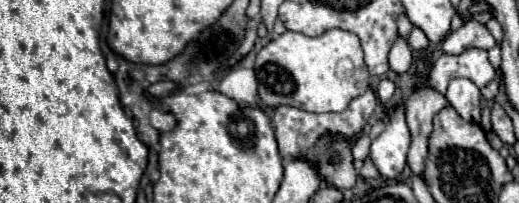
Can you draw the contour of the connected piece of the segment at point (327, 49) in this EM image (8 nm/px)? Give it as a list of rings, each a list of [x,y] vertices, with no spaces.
[[[328,30],[318,38],[284,32],[256,56],[258,94],[264,106],[294,106],[306,112],[342,112],[350,100],[368,90],[368,68],[358,36],[346,30]]]

